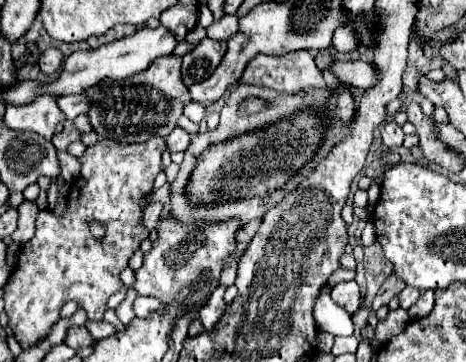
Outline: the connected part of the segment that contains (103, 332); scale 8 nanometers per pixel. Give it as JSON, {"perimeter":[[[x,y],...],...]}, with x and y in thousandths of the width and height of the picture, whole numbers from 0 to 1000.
{"perimeter":[[[185,890],[185,906],[202,928],[202,939],[219,939],[219,934],[236,928],[240,917],[249,917],[249,906],[232,890]]]}

